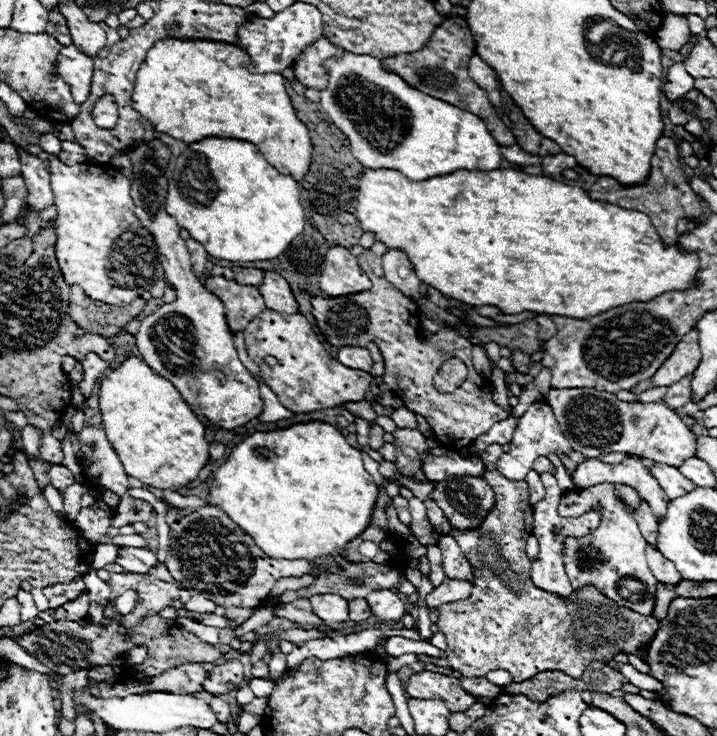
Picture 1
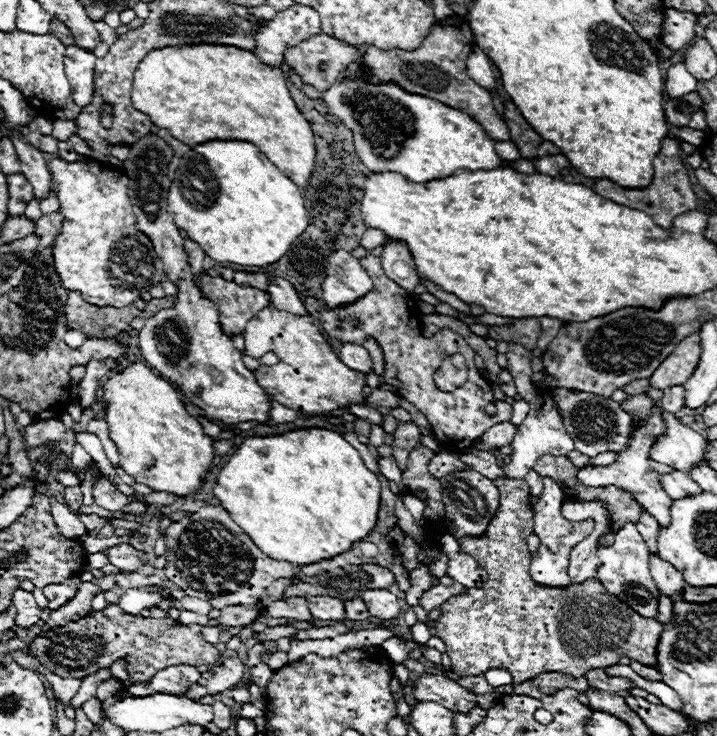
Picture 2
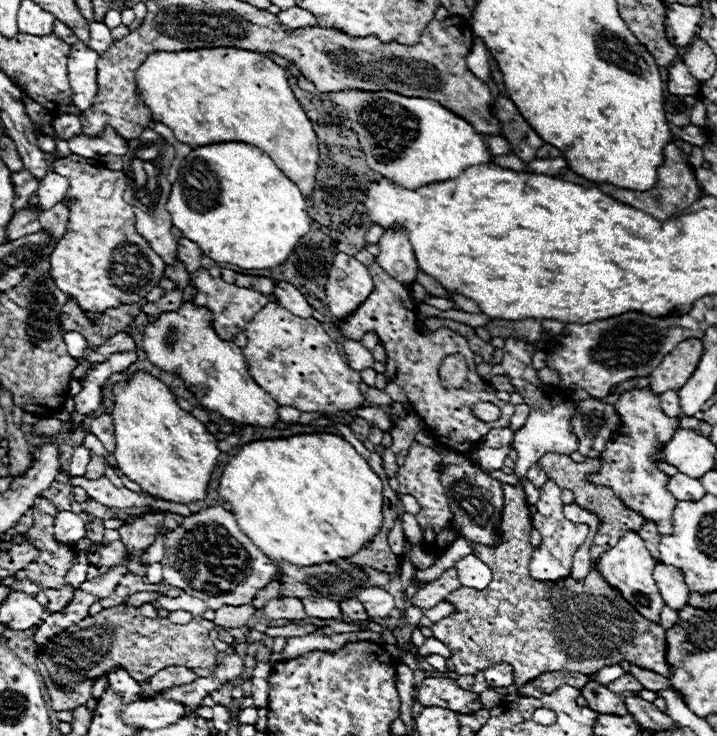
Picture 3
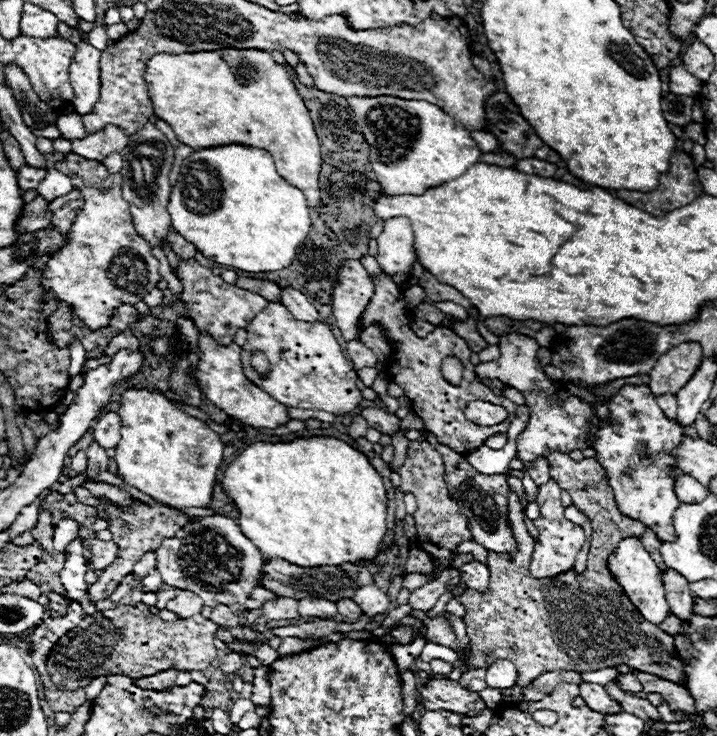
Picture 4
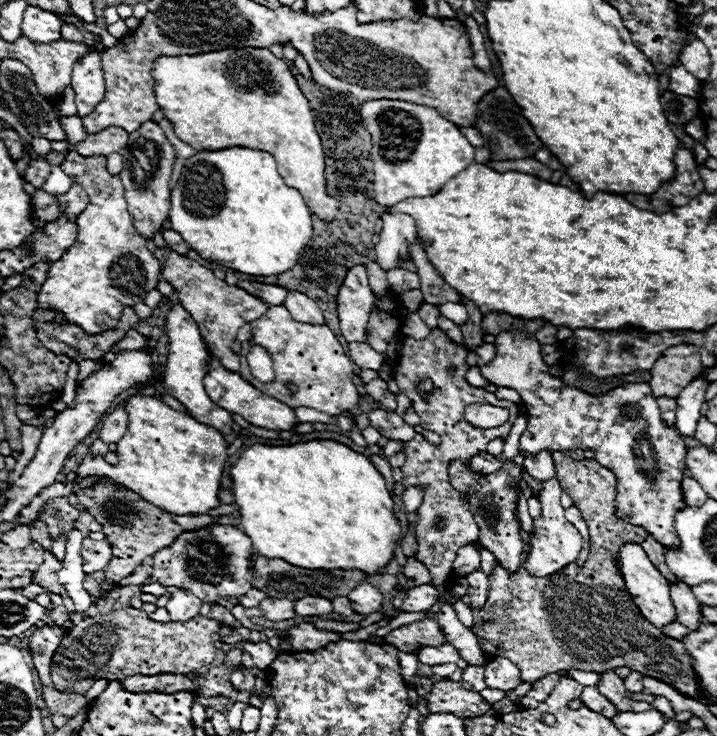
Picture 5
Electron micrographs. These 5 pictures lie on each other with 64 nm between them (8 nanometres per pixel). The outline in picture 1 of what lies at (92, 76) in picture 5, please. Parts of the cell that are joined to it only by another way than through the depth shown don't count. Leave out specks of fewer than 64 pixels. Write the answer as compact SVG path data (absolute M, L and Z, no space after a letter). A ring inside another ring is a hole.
M74 44L62 46L54 72L70 86L70 92L78 104L82 104L90 94L94 60L82 54Z

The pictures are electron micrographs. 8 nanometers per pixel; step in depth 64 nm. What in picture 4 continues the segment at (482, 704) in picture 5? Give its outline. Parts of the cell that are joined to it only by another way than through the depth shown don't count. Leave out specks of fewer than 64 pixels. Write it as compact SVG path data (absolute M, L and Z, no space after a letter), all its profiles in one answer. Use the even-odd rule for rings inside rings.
M428 680L420 688L422 706L426 710L448 710L464 716L478 716L486 704L476 692L464 690L456 680Z

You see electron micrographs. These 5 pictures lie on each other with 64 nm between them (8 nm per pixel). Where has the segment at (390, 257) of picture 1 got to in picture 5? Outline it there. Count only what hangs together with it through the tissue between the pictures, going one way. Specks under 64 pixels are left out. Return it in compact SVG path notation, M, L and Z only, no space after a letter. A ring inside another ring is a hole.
M382 214L384 228L374 246L376 260L384 270L400 268L402 260L410 260L408 248L416 242L416 226L408 214Z

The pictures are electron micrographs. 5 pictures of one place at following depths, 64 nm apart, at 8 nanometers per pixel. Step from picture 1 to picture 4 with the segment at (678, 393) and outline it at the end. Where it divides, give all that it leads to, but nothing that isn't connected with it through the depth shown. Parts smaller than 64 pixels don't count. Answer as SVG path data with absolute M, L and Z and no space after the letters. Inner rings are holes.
M662 394L662 396L658 396L658 404L660 404L664 416L676 418L676 408L678 406L676 406L676 396L674 394Z

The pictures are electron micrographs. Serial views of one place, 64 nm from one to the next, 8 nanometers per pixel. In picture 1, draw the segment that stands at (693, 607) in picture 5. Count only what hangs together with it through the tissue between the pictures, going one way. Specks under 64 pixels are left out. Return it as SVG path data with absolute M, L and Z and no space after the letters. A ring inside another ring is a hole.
M650 544L646 546L646 560L658 582L664 582L666 586L674 586L680 582L680 572L674 568L674 564L668 558L664 558L660 554L660 550L656 550Z

